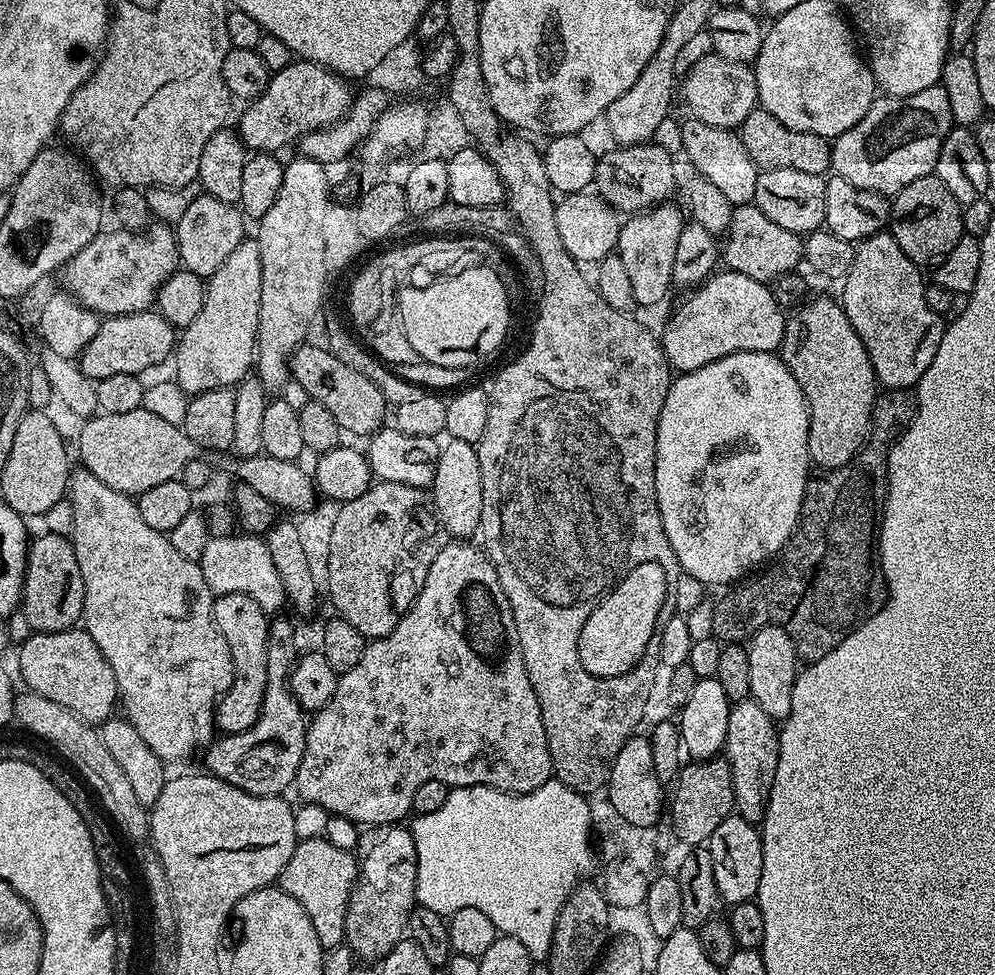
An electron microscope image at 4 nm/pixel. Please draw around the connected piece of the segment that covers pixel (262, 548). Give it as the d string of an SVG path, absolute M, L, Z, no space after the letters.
M234 534L228 537L210 538L198 561L206 586L216 596L222 594L250 594L269 614L276 614L280 607L285 607L286 597L282 578L274 570L274 558L270 558L267 543L252 534Z

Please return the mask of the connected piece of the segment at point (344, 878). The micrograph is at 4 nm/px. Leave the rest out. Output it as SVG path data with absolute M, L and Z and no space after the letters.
M312 836L309 840L301 839L296 845L294 854L290 854L290 862L282 870L278 887L290 894L302 910L306 910L310 923L318 933L318 942L324 949L336 948L345 943L346 910L348 895L356 882L358 860L344 848L339 848L332 840L323 840L320 836Z

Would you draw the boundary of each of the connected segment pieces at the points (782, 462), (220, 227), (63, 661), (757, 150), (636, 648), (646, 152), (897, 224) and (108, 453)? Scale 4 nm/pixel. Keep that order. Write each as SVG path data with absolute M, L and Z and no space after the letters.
M770 352L732 353L728 357L718 358L717 361L710 362L693 372L681 372L673 379L658 418L654 482L656 483L658 510L662 518L662 526L666 530L666 538L670 538L670 546L685 573L700 580L705 586L728 583L731 585L747 577L753 570L759 569L765 562L771 561L796 529L809 475L808 403L804 401L804 395L794 374L790 374L790 370L784 365L779 355Z
M207 194L190 202L186 214L182 214L182 218L174 224L183 271L205 278L212 276L214 270L218 270L218 266L222 266L222 262L226 262L230 253L245 240L244 224L245 217L235 204L227 204Z
M83 627L28 634L20 648L20 676L27 691L50 698L50 702L58 702L58 706L66 706L66 710L93 726L104 724L117 711L114 670L110 670L110 662L102 650L98 650L98 642L94 642Z
M759 106L740 123L738 135L746 154L750 154L757 169L802 170L803 173L818 176L824 176L831 169L832 150L825 137L802 130L790 130L790 126L782 126L774 114Z
M644 562L624 576L591 612L579 632L578 656L583 669L595 677L618 677L628 673L644 656L645 646L656 634L660 612L669 594L670 577L656 562Z
M657 142L612 146L596 162L595 191L620 214L639 214L663 204L676 188L676 164Z
M935 174L917 178L890 200L890 231L898 246L910 259L921 266L931 260L939 261L954 250L966 234L963 226L962 205Z
M145 408L130 410L125 414L97 413L89 417L78 436L78 452L80 462L88 472L94 474L100 482L109 486L112 490L119 493L126 493L131 496L139 496L153 486L161 485L162 482L177 479L184 471L186 465L199 459L202 450L184 432L181 425L167 422L158 414L153 414Z

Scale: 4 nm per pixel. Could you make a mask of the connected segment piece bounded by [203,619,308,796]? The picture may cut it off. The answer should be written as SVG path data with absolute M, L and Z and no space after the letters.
M273 619L266 642L266 698L262 698L258 722L254 722L250 730L213 739L203 753L204 764L208 767L205 769L211 775L255 796L279 796L293 787L308 733L305 710L288 685L297 659L295 626L288 620Z

